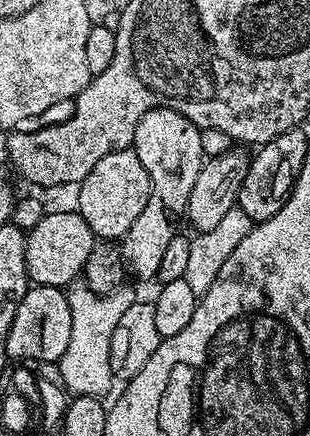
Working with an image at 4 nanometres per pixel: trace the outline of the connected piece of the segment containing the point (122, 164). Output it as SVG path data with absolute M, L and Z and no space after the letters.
M132 147L115 150L107 154L107 158L99 158L87 178L76 189L76 211L81 213L83 222L91 226L94 237L105 242L117 242L131 230L135 218L143 206L147 206L147 198L151 194L151 178L147 170L143 170L143 162L134 154Z

